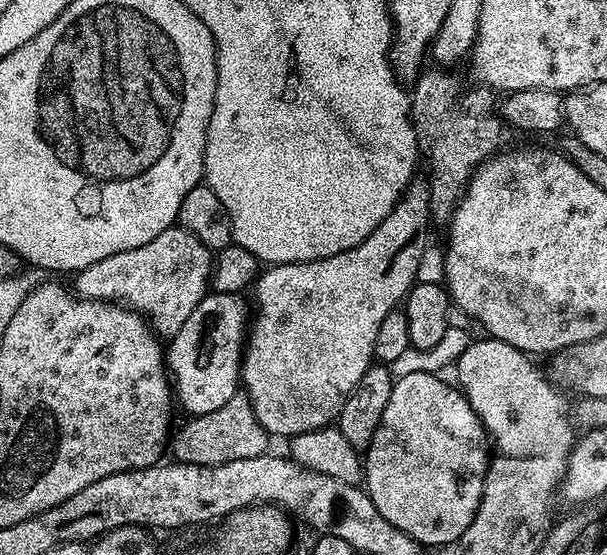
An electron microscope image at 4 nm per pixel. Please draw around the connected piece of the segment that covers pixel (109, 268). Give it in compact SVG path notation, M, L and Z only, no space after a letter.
M180 227L165 229L163 235L155 235L155 239L151 239L151 243L143 243L143 247L135 247L119 255L107 255L107 259L99 259L99 263L91 263L91 267L81 270L75 277L75 292L78 297L86 297L92 301L124 303L136 309L147 318L158 338L168 339L175 336L183 323L187 323L187 315L191 315L191 311L195 311L205 294L210 292L214 256L214 250L195 239L191 231Z

